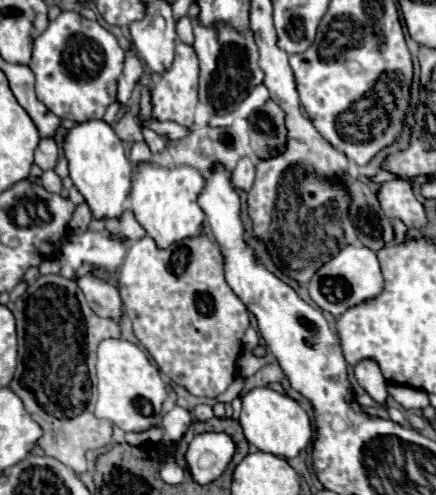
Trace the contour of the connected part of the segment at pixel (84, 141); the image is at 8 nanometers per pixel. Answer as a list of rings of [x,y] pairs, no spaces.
[[[82,121],[64,135],[64,155],[68,159],[70,177],[84,195],[94,217],[120,217],[124,201],[130,193],[130,161],[124,155],[122,141],[106,121]]]

